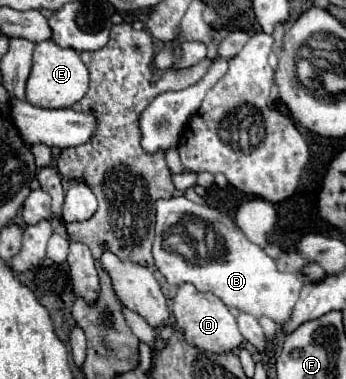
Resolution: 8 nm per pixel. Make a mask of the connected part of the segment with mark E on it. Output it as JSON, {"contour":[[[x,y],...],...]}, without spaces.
{"contour":[[[54,41],[36,43],[34,63],[26,83],[26,101],[46,109],[66,109],[84,97],[88,91],[88,67],[74,49],[62,49]]]}

